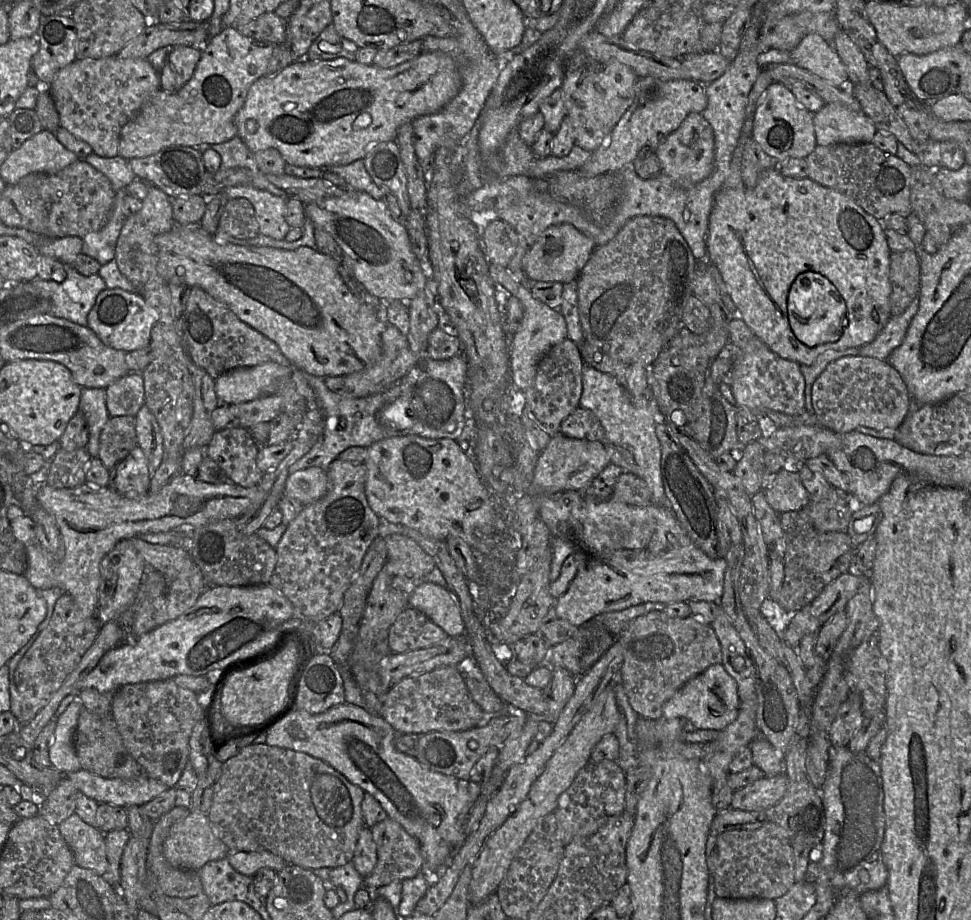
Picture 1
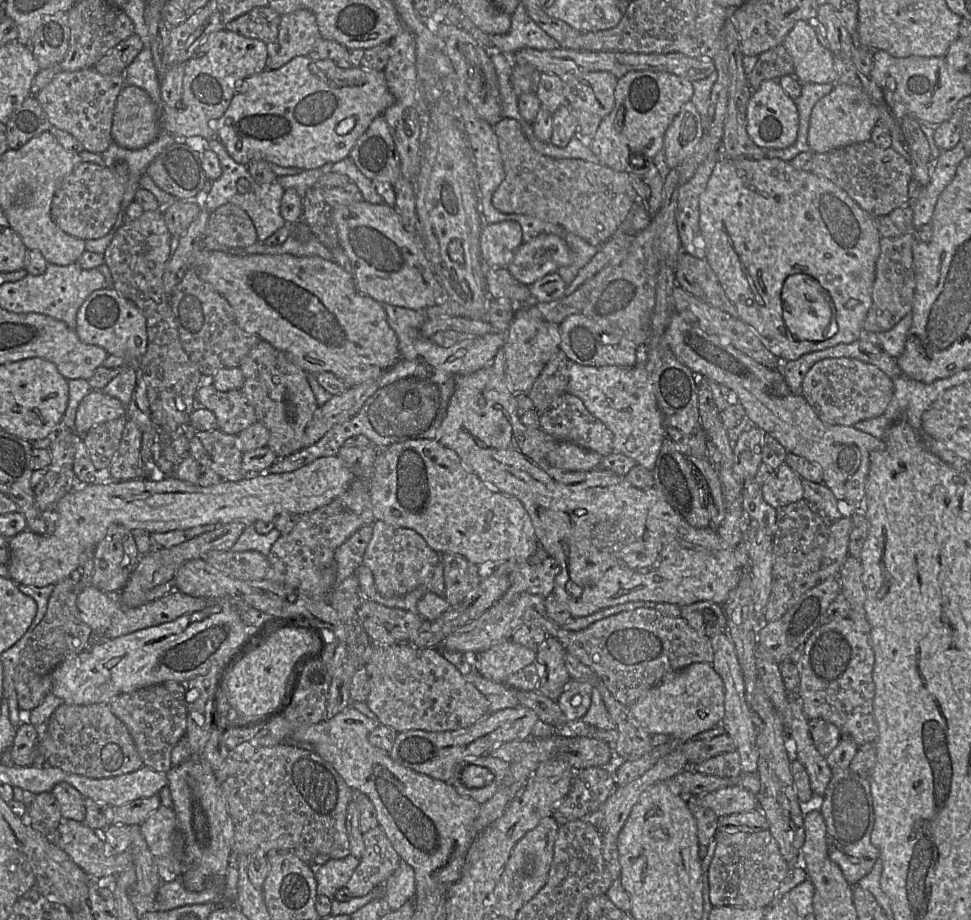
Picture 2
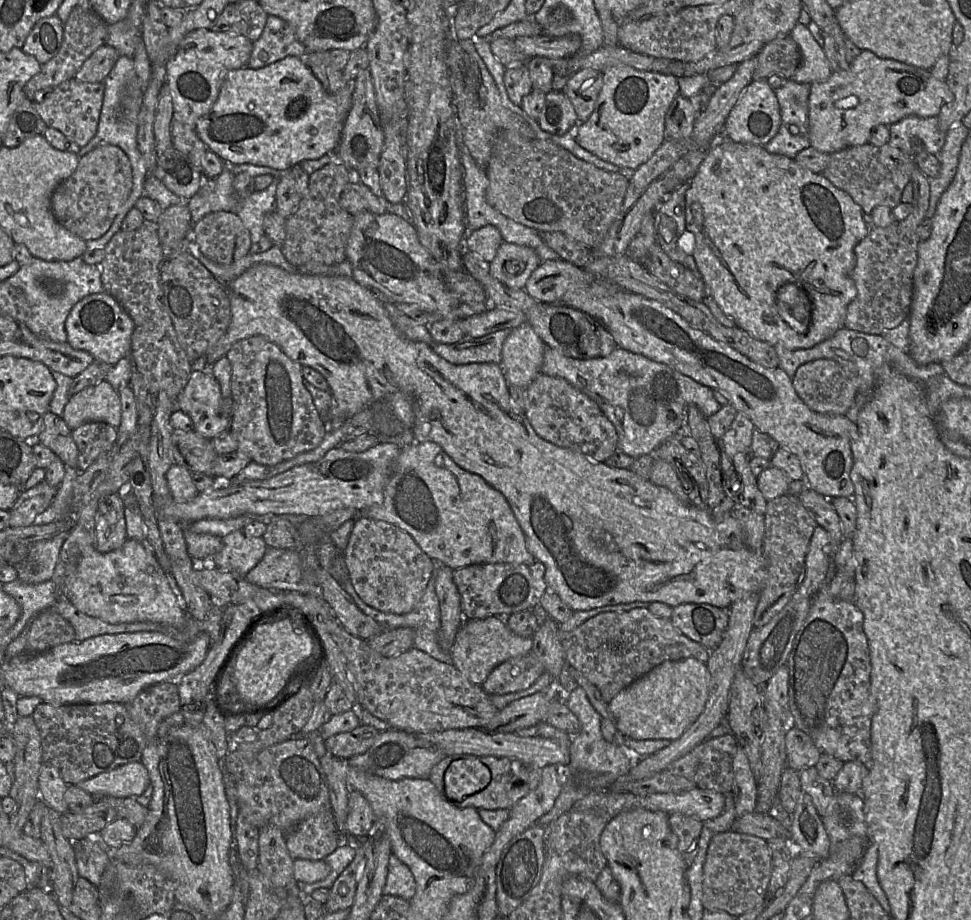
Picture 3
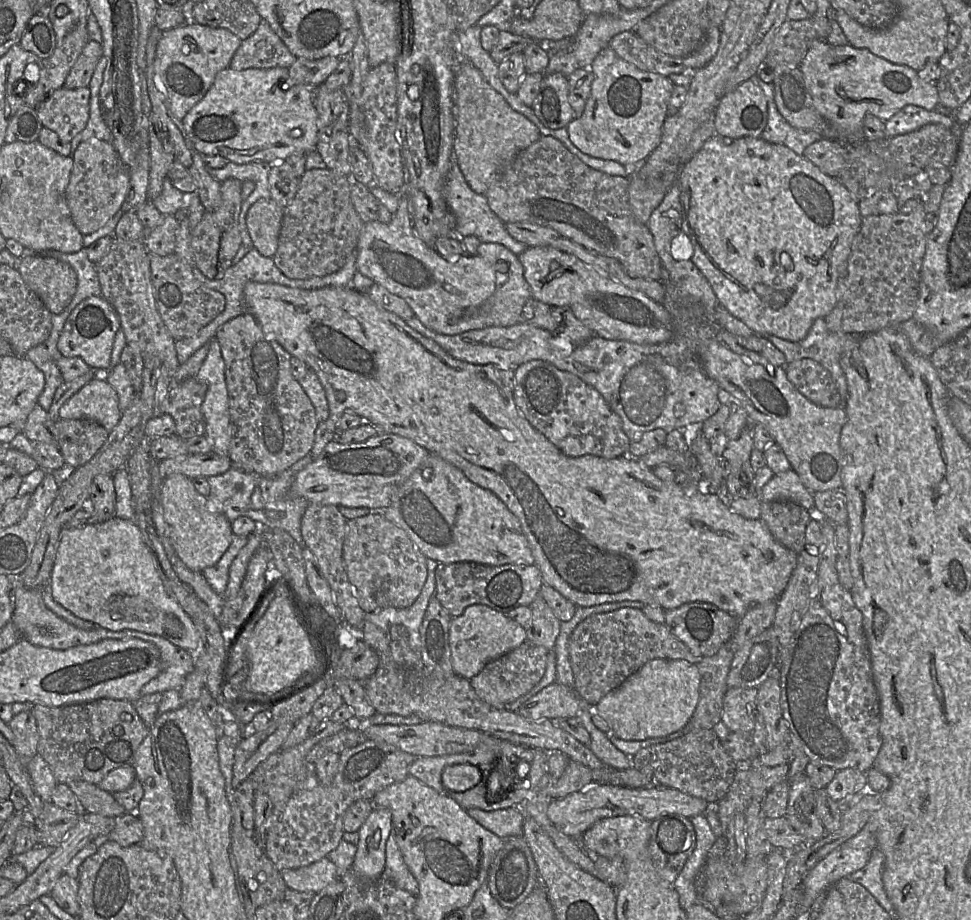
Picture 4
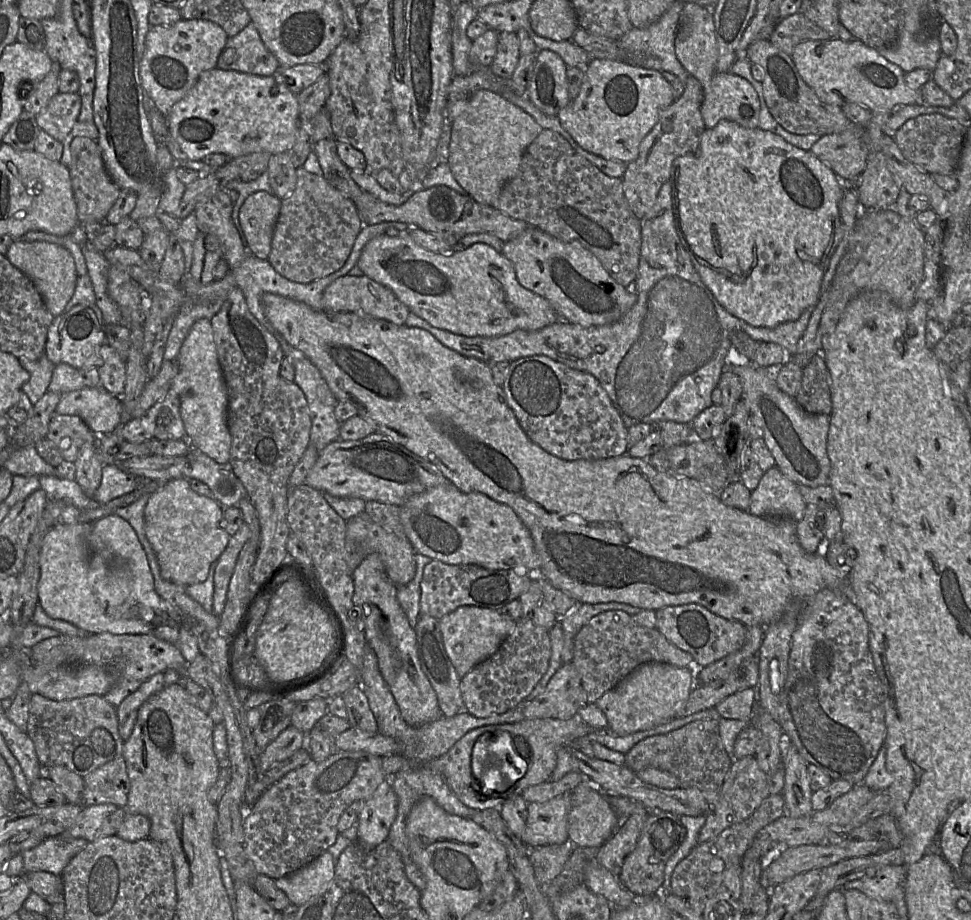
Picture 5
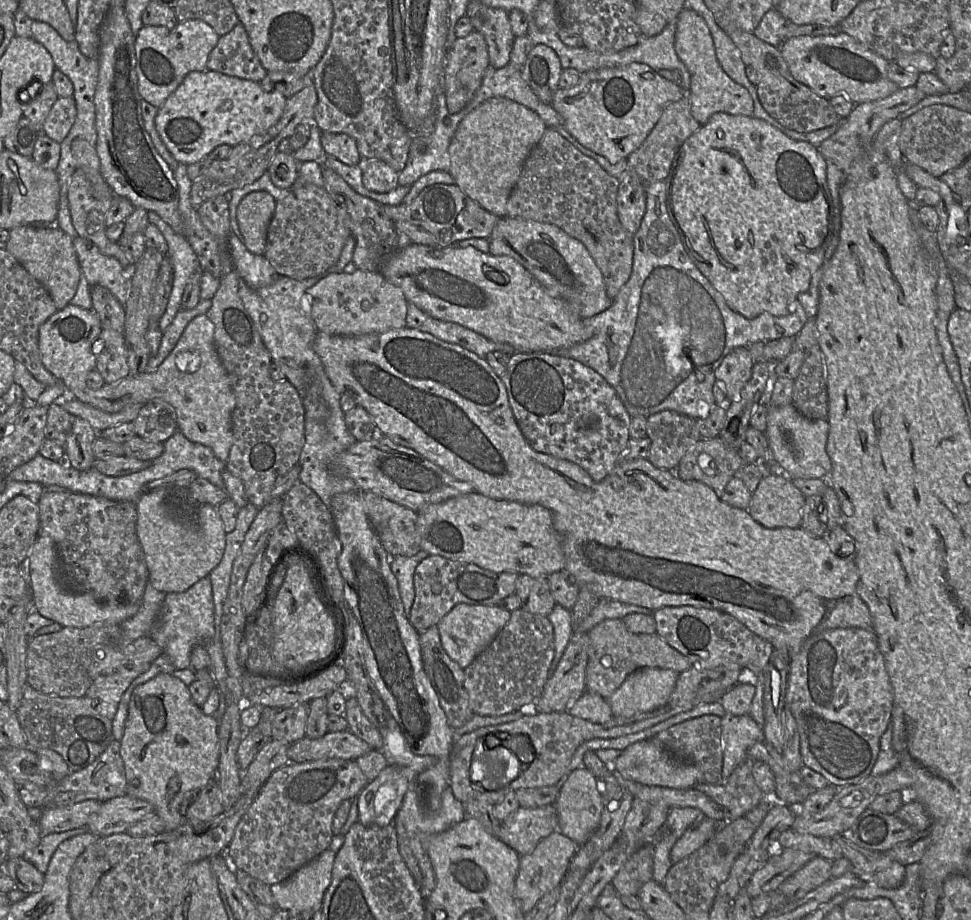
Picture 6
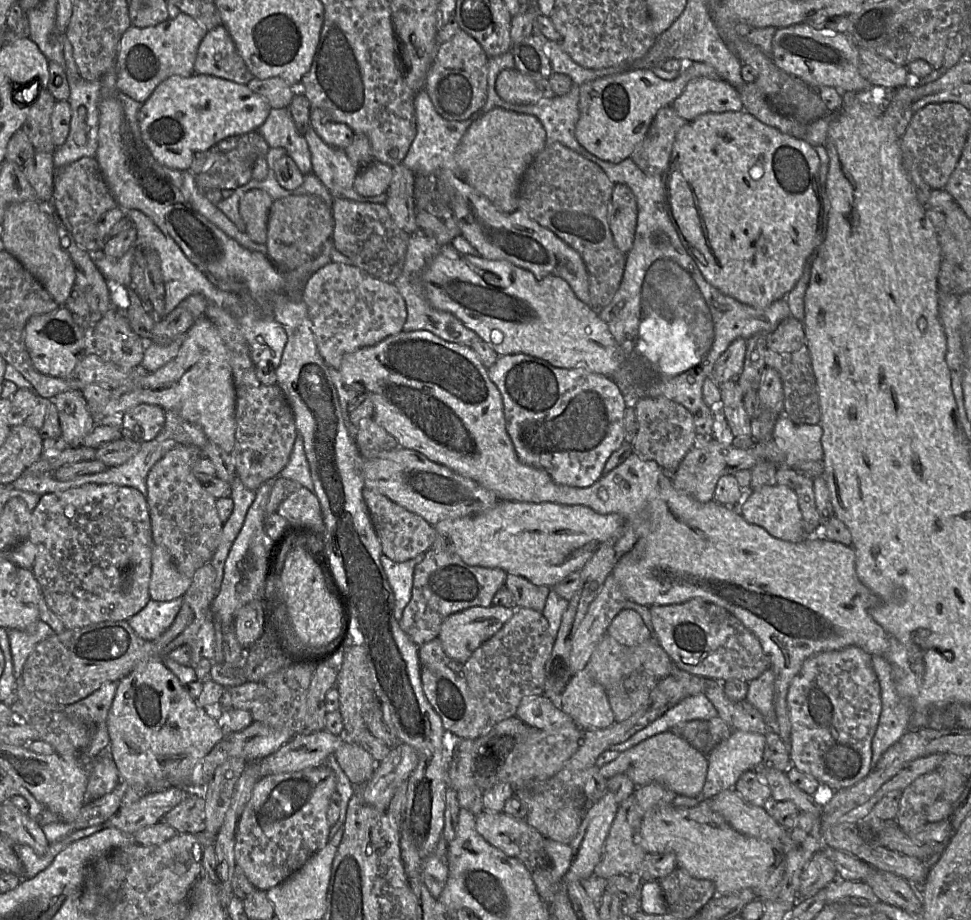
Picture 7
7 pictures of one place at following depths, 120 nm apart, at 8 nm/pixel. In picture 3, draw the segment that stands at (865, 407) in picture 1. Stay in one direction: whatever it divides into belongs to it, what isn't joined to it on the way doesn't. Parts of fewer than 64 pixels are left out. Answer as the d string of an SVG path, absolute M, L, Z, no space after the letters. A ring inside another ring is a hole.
M817 359L802 364L792 378L792 385L801 400L821 414L845 415L857 395L857 378L832 359Z

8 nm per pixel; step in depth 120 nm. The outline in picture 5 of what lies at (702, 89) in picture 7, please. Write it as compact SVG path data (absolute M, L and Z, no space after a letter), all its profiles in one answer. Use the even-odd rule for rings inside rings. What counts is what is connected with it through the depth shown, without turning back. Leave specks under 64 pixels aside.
M690 2L683 5L675 38L675 54L679 62L695 77L703 88L701 115L706 128L713 128L721 119L727 119L745 128L759 126L760 102L754 87L744 78L716 69L718 46L713 10Z

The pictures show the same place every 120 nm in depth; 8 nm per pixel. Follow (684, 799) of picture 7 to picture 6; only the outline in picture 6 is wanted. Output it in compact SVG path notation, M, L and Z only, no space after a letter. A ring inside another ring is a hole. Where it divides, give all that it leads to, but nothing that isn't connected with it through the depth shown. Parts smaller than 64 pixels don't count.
M726 713L721 718L723 738L722 783L745 759L747 750L758 741L764 740L763 728L748 714L732 715ZM693 807L670 808L667 818L656 834L654 841L653 880L657 884L663 883L672 866L670 851L676 841L703 816L701 810Z

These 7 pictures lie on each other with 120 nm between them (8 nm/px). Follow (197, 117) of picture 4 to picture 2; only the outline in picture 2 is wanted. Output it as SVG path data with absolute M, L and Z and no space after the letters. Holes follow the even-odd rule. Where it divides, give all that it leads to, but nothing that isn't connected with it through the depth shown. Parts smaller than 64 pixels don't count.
M297 56L279 69L264 70L243 80L233 96L228 109L217 122L217 138L224 144L230 156L236 162L244 165L247 165L251 161L264 160L285 168L298 168L301 170L315 169L327 163L336 163L348 158L358 138L364 134L376 117L383 115L384 111L393 102L394 96L388 88L383 70L376 71L352 67L342 69L331 60L313 60L308 56Z

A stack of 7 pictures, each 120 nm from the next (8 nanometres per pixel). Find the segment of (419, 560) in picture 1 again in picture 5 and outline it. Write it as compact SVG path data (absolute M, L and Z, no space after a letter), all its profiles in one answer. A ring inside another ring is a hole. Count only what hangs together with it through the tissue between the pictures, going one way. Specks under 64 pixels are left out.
M359 514L347 521L345 542L346 563L351 572L359 566L366 556L377 553L384 563L388 578L394 585L407 585L415 577L416 563L414 555L416 551L409 540L401 539L386 531L380 525L374 523L366 514Z

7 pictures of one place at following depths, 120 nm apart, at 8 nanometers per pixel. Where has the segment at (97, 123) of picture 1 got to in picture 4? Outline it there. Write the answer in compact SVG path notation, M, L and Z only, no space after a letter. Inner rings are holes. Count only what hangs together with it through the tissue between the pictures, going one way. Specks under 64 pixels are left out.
M89 86L76 89L62 87L35 109L45 128L56 132L61 140L70 142L88 123L90 97Z

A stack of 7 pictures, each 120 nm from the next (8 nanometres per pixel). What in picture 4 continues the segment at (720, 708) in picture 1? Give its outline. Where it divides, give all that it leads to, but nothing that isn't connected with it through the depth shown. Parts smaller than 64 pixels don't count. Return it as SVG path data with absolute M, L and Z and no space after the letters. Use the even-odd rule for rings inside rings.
M655 658L627 677L617 688L593 707L611 728L611 733L627 741L663 737L682 729L691 718L699 700L700 674L697 664L680 659Z

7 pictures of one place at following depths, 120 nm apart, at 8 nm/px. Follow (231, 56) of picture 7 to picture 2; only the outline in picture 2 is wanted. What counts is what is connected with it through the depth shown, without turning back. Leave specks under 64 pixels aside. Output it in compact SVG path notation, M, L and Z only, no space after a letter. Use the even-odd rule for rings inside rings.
M300 9L286 15L281 15L279 32L275 41L278 45L278 50L274 55L268 55L266 70L279 69L297 56L307 56L320 38L321 35L316 18L309 10Z

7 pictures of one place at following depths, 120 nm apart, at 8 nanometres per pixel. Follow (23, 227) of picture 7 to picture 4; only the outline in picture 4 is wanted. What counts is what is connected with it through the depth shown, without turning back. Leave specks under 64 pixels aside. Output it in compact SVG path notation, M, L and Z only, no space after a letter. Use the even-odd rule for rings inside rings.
M21 256L17 270L25 284L52 314L60 314L77 288L77 274L66 262L49 256Z

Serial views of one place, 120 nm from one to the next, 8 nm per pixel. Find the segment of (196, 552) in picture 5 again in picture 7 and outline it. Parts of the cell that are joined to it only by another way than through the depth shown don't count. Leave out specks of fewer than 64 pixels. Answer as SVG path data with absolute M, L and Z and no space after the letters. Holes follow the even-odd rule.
M152 545L151 577L149 596L155 601L170 601L182 597L192 583L178 571L168 551L159 545Z

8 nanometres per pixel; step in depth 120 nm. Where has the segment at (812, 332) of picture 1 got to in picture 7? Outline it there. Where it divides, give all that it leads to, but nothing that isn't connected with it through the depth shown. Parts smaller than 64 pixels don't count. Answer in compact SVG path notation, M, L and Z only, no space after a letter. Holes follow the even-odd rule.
M745 110L704 113L683 125L676 134L669 166L662 176L666 188L667 211L682 244L705 280L723 294L754 308L766 308L774 301L784 299L802 277L806 262L814 260L824 238L828 201L820 192L819 170L820 159L815 147L803 139L764 124Z

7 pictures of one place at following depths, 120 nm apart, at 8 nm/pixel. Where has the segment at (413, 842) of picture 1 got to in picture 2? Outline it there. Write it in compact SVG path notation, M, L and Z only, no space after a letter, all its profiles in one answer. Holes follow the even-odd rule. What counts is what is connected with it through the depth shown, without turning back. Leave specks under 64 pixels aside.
M379 825L363 834L363 841L363 855L345 886L351 898L362 897L374 889L381 889L401 863L400 856Z

